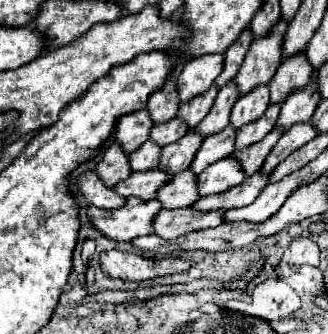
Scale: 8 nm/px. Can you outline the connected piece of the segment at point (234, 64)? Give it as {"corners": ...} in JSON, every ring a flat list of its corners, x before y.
{"corners":[[250,26,246,28,246,30,242,30,242,34,238,36,238,40,226,50,226,60,224,60,224,70,222,70,222,74,216,78,216,84,218,84,218,88,222,88,228,80,232,80,236,74,238,74,238,70,240,70,240,66,242,66,242,62,244,62,244,56,246,56,246,52,248,52,248,48,250,48,250,42,252,42,252,30,250,30]]}

